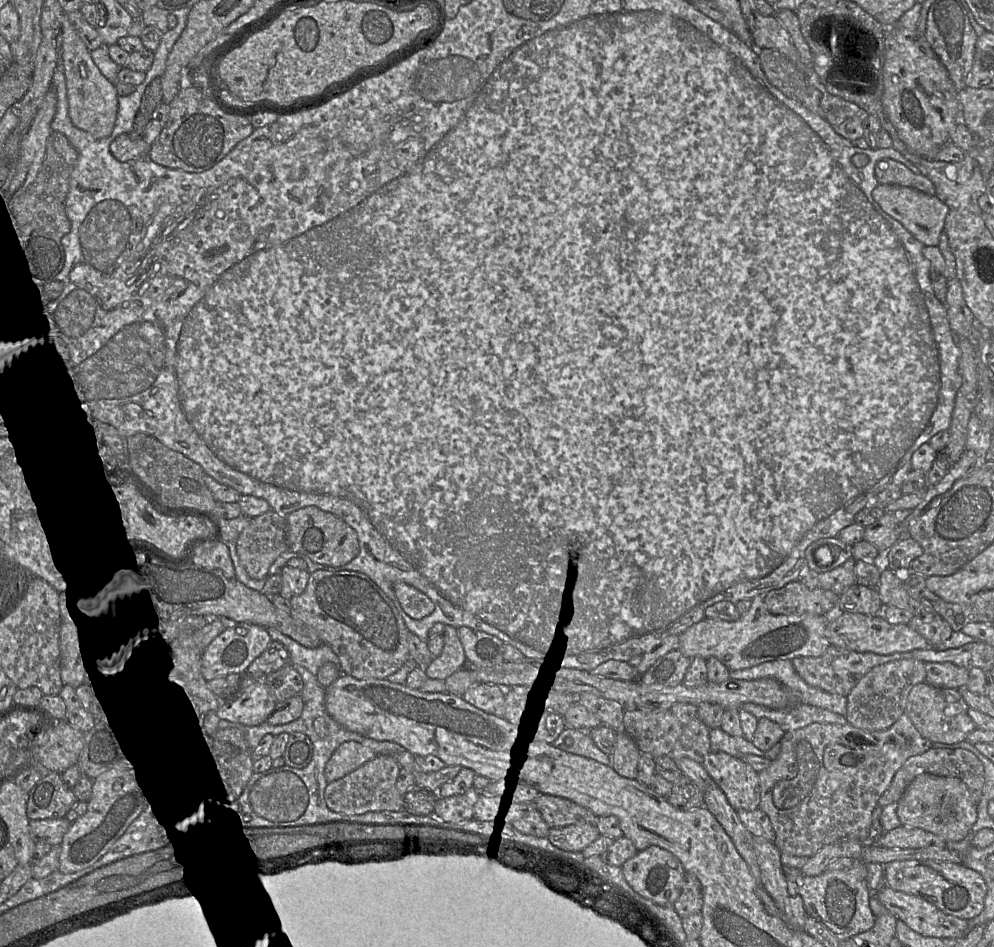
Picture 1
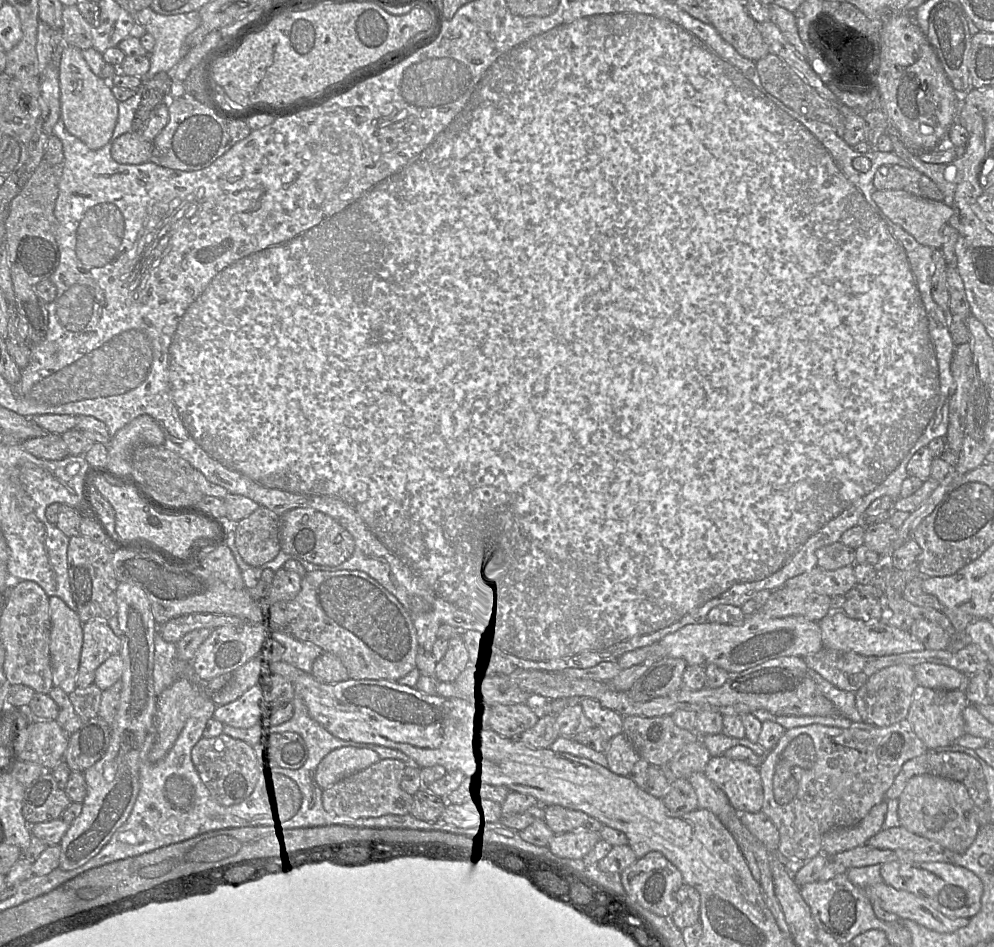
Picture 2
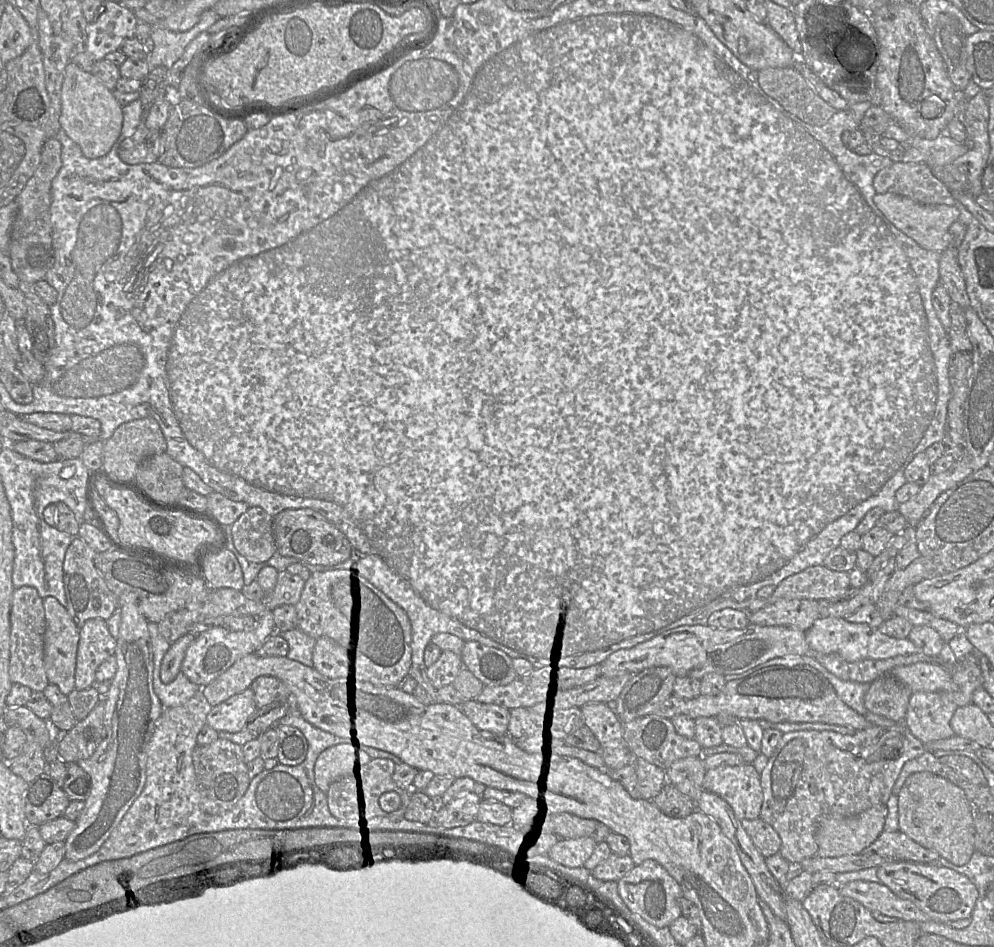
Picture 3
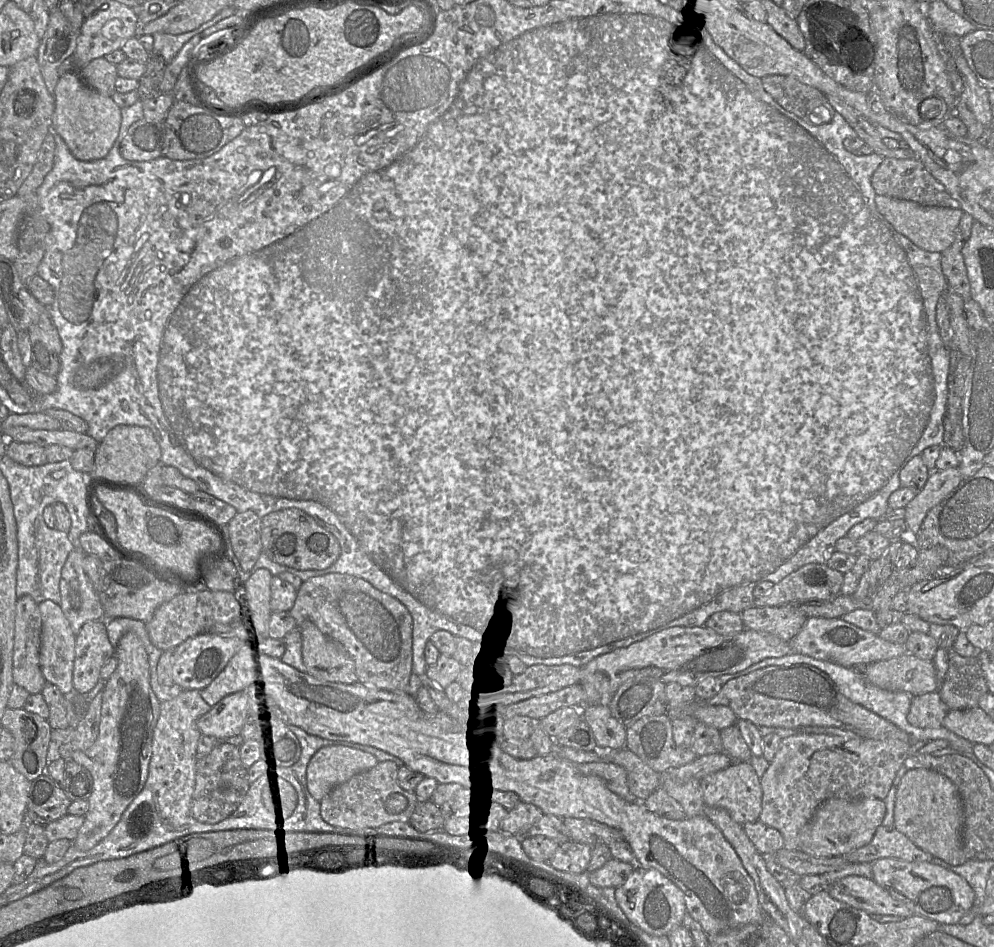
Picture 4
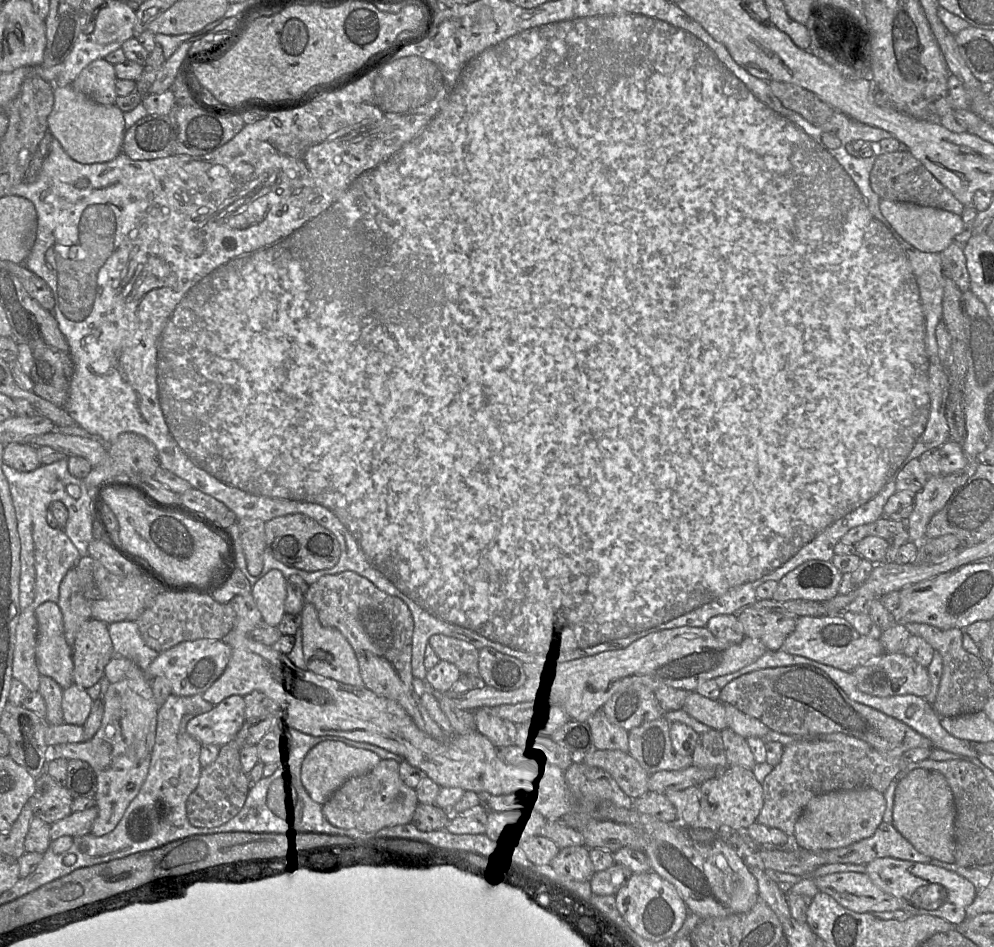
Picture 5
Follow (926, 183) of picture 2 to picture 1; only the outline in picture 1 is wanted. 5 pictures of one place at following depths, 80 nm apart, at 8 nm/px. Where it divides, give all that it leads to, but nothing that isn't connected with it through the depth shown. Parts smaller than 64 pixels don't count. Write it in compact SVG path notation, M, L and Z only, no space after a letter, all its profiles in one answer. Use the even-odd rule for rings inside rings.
M893 159L879 160L875 165L875 177L879 184L910 187L928 195L935 195L935 187L927 177L921 173L913 173Z

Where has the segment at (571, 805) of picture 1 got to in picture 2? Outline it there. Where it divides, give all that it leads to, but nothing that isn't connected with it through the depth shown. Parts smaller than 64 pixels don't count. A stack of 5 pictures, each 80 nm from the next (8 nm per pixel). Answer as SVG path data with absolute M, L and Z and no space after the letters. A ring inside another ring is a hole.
M559 805L544 806L545 822L554 834L575 830L600 832L604 826L600 821L584 812L568 809Z

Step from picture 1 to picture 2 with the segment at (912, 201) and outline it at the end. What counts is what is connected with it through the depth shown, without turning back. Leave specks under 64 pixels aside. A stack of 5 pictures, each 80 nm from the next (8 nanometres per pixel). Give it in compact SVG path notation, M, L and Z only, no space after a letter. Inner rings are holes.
M875 190L873 193L873 200L884 214L884 216L880 216L881 219L887 218L891 222L901 226L920 244L932 249L941 249L943 244L943 227L948 224L948 221L953 214L952 208L943 202L918 197L903 190Z

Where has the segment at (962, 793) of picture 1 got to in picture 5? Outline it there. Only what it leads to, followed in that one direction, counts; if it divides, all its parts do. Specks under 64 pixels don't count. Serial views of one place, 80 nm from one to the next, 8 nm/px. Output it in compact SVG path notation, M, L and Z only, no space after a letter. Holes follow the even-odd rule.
M914 769L897 783L892 825L918 852L942 862L955 863L955 817L954 797L940 772Z

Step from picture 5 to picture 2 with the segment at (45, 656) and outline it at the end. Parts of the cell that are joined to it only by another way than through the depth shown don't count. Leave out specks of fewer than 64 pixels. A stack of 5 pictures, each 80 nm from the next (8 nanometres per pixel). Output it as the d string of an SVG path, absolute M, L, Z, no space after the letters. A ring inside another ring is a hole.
M49 597L49 611L51 619L49 649L53 686L60 687L70 694L77 687L77 674L83 644L83 624L78 614L58 597Z

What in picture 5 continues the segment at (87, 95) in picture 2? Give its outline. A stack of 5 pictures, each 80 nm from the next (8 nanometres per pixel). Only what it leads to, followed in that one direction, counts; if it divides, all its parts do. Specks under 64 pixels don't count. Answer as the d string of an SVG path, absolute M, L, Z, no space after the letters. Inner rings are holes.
M72 85L59 87L54 86L54 105L48 116L48 132L60 142L65 152L75 161L81 164L93 164L109 162L122 152L122 145L125 137L126 126L124 112L115 104L101 105L77 92Z

